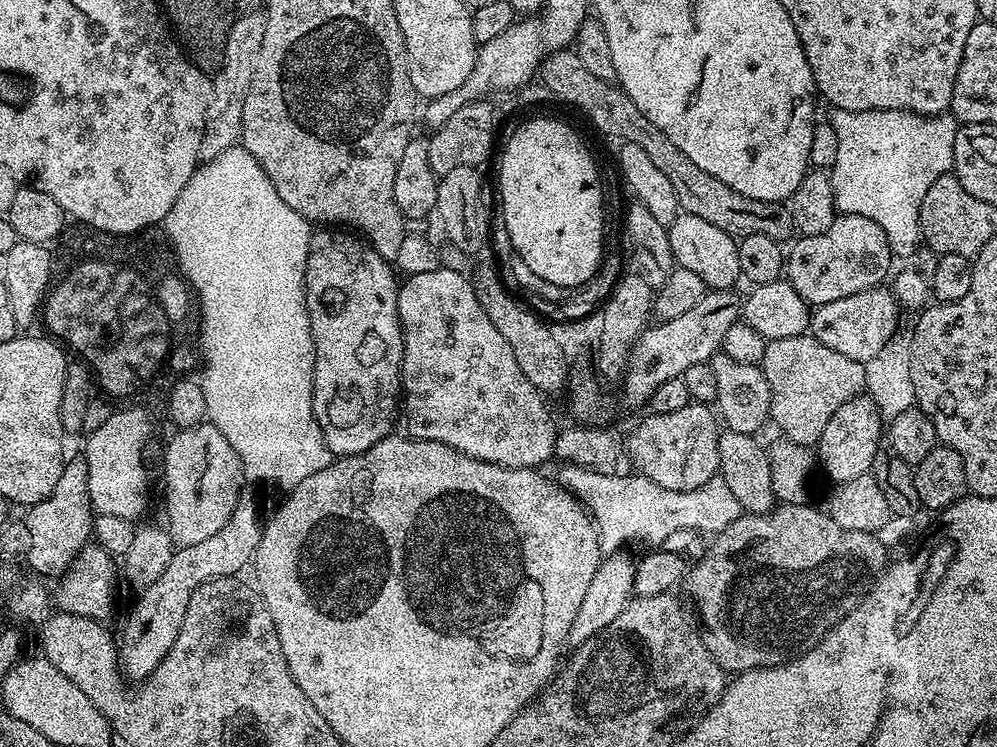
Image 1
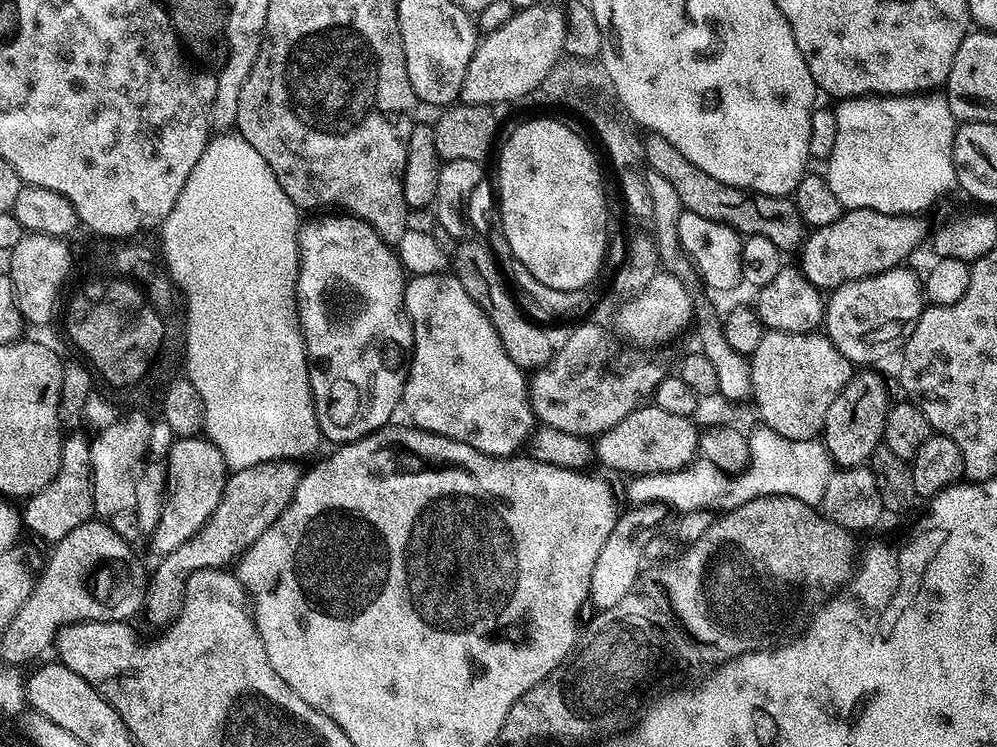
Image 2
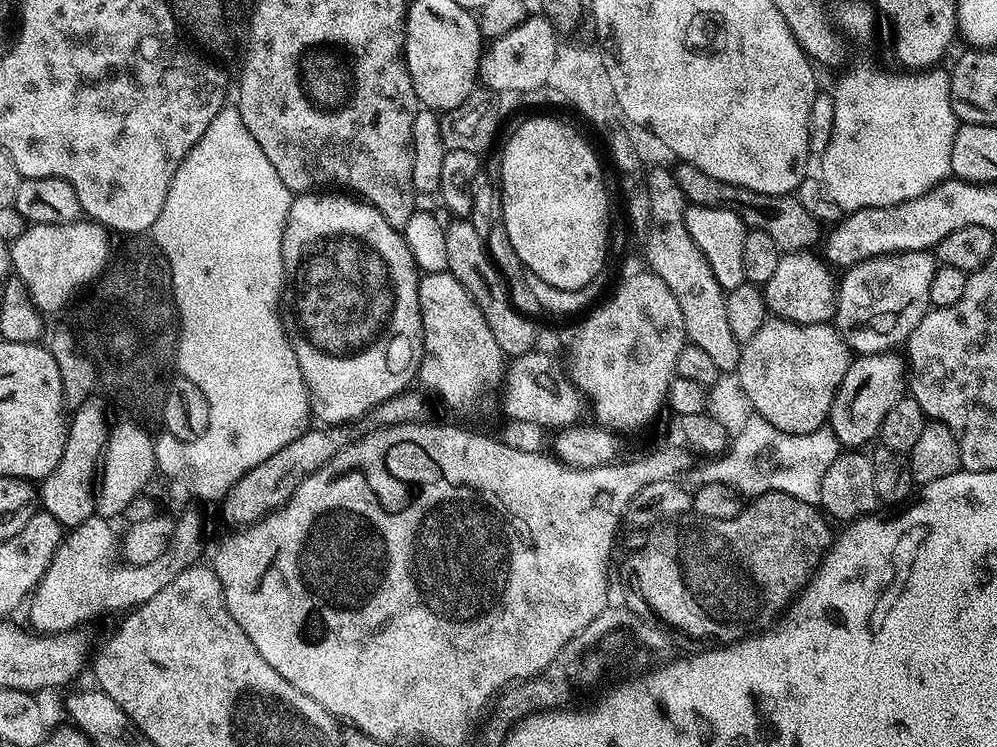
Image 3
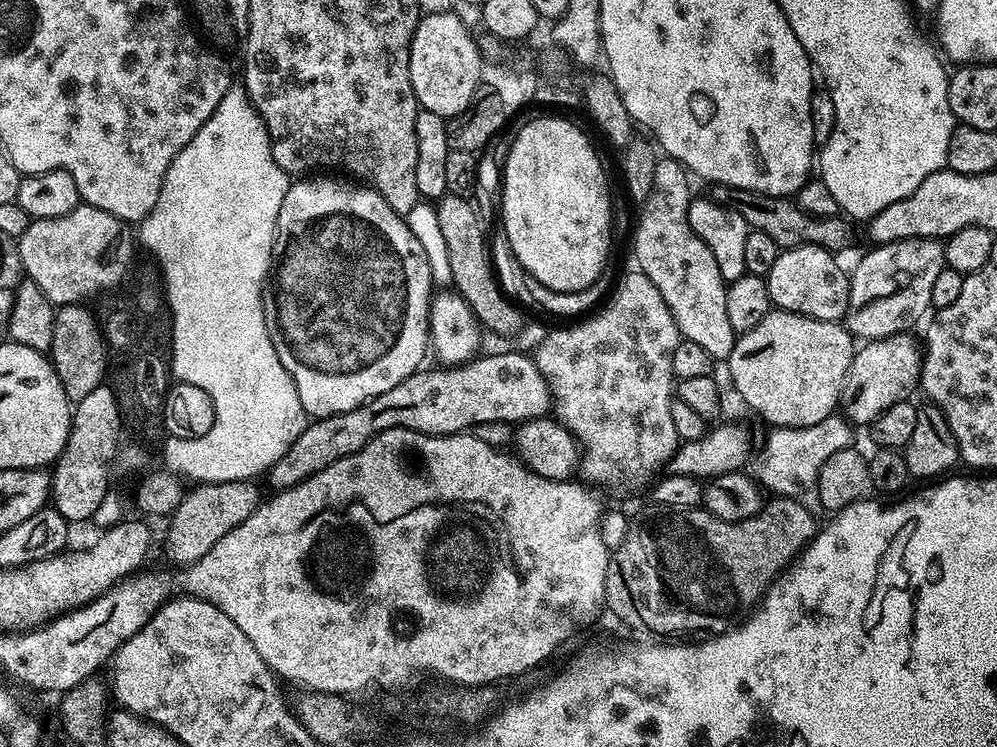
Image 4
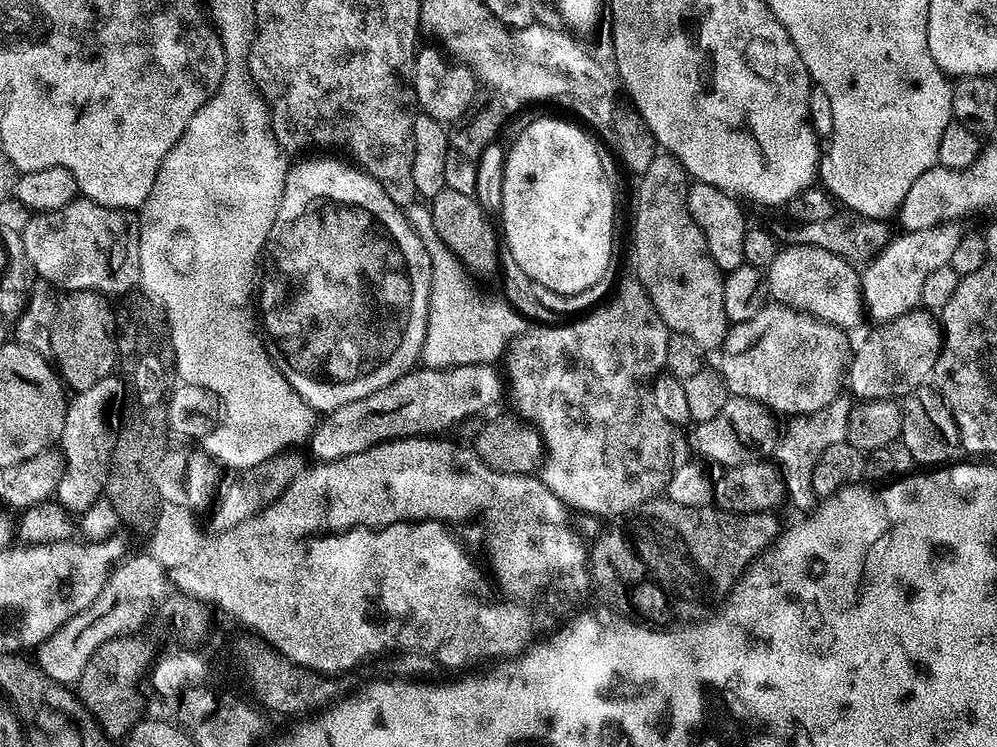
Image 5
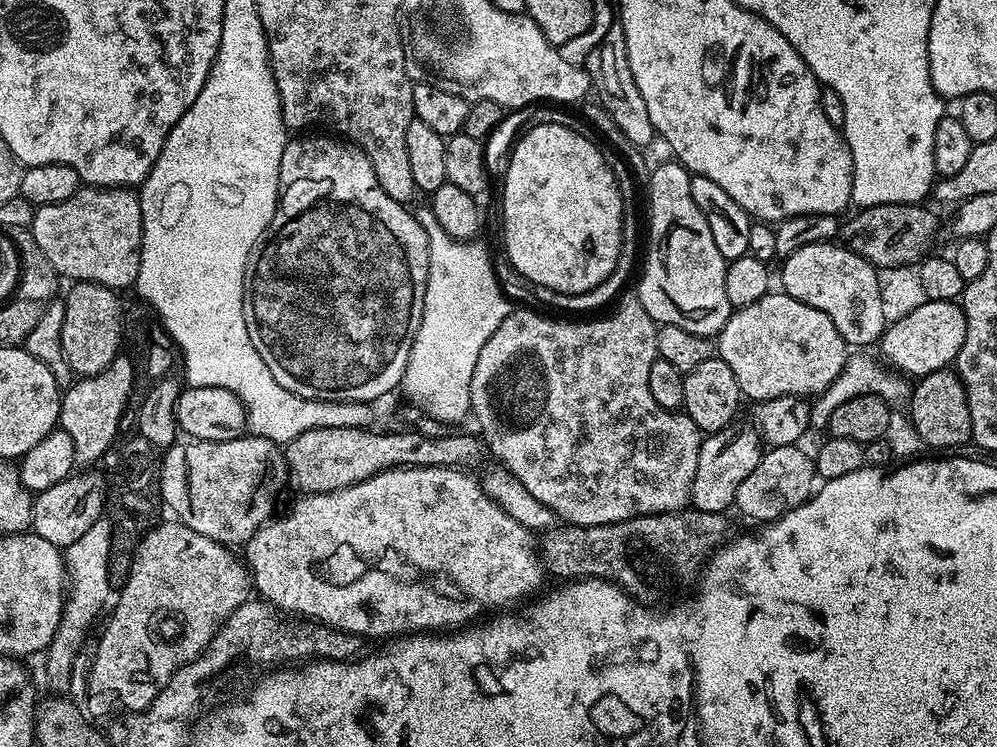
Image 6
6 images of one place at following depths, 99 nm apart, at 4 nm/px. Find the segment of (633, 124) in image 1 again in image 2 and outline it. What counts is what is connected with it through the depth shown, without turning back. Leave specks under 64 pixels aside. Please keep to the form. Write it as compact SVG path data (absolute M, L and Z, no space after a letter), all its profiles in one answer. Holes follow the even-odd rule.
M655 134L647 137L648 141L643 141L644 158L647 167L651 171L662 174L670 186L674 186L674 191L678 193L678 202L682 202L685 210L694 214L702 214L702 218L710 218L714 222L729 224L741 237L761 236L770 238L774 246L782 254L795 253L803 245L806 239L806 225L802 214L798 214L795 199L788 196L771 196L761 192L749 192L747 188L738 186L726 186L718 182L706 170L698 170L690 158L685 158L679 150L674 150L666 138Z

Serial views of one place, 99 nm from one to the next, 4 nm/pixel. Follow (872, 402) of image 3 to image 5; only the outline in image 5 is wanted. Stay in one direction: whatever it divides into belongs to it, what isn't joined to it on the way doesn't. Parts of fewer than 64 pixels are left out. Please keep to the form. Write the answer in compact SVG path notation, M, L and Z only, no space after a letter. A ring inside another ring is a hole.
M913 310L893 320L877 323L875 327L876 329L857 348L855 345L851 353L846 373L847 387L852 387L851 395L857 401L890 400L909 396L916 388L927 385L940 357L942 325L939 319L931 311Z

